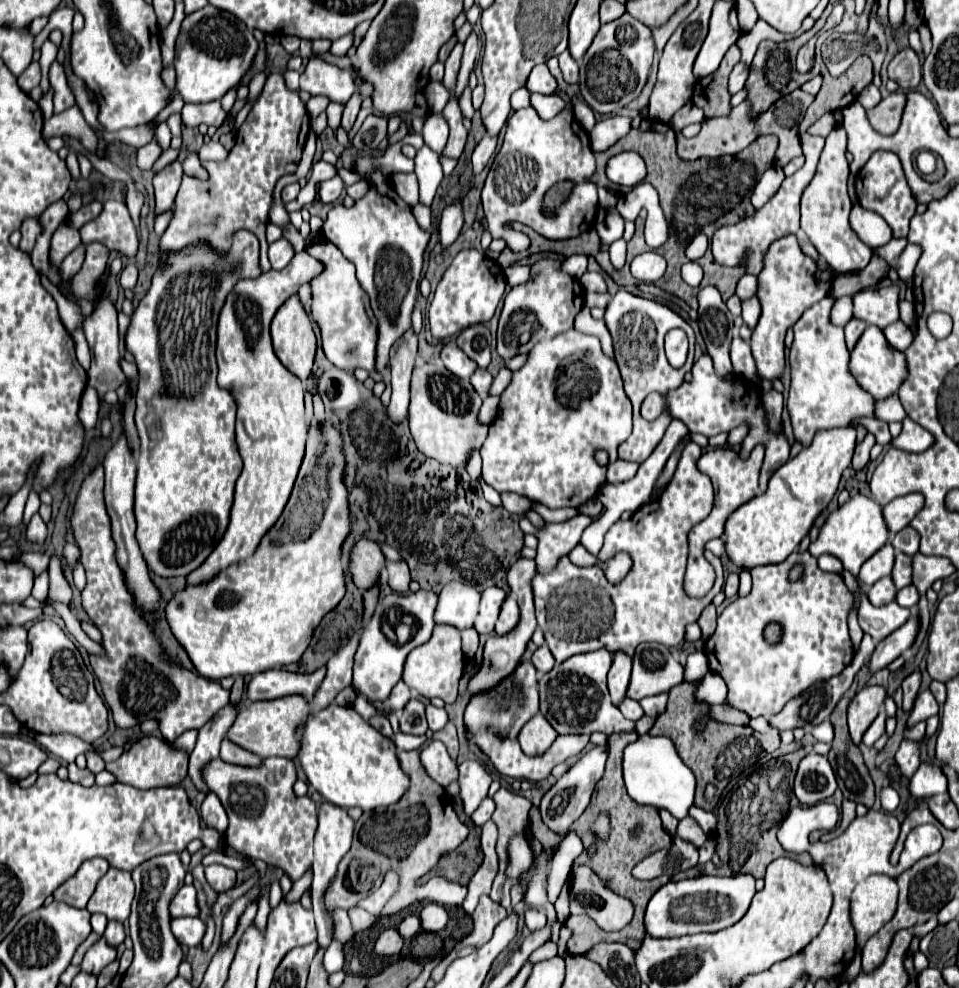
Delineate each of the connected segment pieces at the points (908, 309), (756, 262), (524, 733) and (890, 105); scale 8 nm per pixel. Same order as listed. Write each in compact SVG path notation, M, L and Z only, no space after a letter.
M906 299L900 301L900 319L908 327L912 327L912 323L914 323L914 305L912 305L912 301L906 301Z
M799 127L800 141L802 141L802 149L804 149L804 157L806 157L806 163L804 167L794 173L792 177L786 177L782 187L778 189L778 193L762 207L758 209L754 215L742 219L740 223L736 225L726 225L722 229L718 229L712 237L712 253L714 253L714 259L720 263L720 265L738 265L742 259L746 259L748 263L748 273L752 275L758 275L762 271L762 261L766 257L766 251L768 247L776 241L776 239L782 239L790 233L796 233L800 229L800 197L806 189L806 185L812 181L814 173L816 173L816 165L818 165L818 159L820 159L820 153L822 153L822 145L824 145L824 137L812 137L806 133L807 129Z
M542 713L534 715L526 727L522 727L520 735L518 735L518 743L522 747L522 751L530 757L534 755L542 755L550 749L550 745L556 741L558 733L552 729L552 725L546 721L546 717L542 717Z
M896 91L890 93L886 99L882 99L874 109L870 109L868 119L876 131L882 131L884 135L892 135L900 127L904 107L906 107L906 93Z

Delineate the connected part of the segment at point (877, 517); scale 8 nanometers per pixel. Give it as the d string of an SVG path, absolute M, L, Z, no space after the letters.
M856 495L826 519L818 539L810 543L810 555L812 557L820 557L822 553L836 555L842 561L844 569L848 569L854 577L858 577L862 563L878 549L882 549L882 545L886 545L888 541L890 541L890 531L882 507L866 495Z

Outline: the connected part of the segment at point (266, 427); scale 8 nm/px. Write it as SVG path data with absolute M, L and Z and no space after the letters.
M300 251L282 271L262 273L256 281L240 281L222 307L216 345L218 385L224 387L224 383L228 383L228 389L232 389L236 397L235 435L238 451L244 459L244 469L236 481L230 525L210 557L186 577L188 585L204 585L220 571L254 555L262 537L270 527L274 527L288 503L306 445L304 389L300 379L278 361L272 349L270 323L278 307L290 295L298 293L300 285L318 277L322 269L322 261Z

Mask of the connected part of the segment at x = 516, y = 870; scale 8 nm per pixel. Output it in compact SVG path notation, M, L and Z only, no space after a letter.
M514 833L514 837L510 837L510 841L508 841L506 877L516 879L518 875L522 875L530 867L532 859L534 859L534 855L530 849L530 839L526 839L524 833Z

